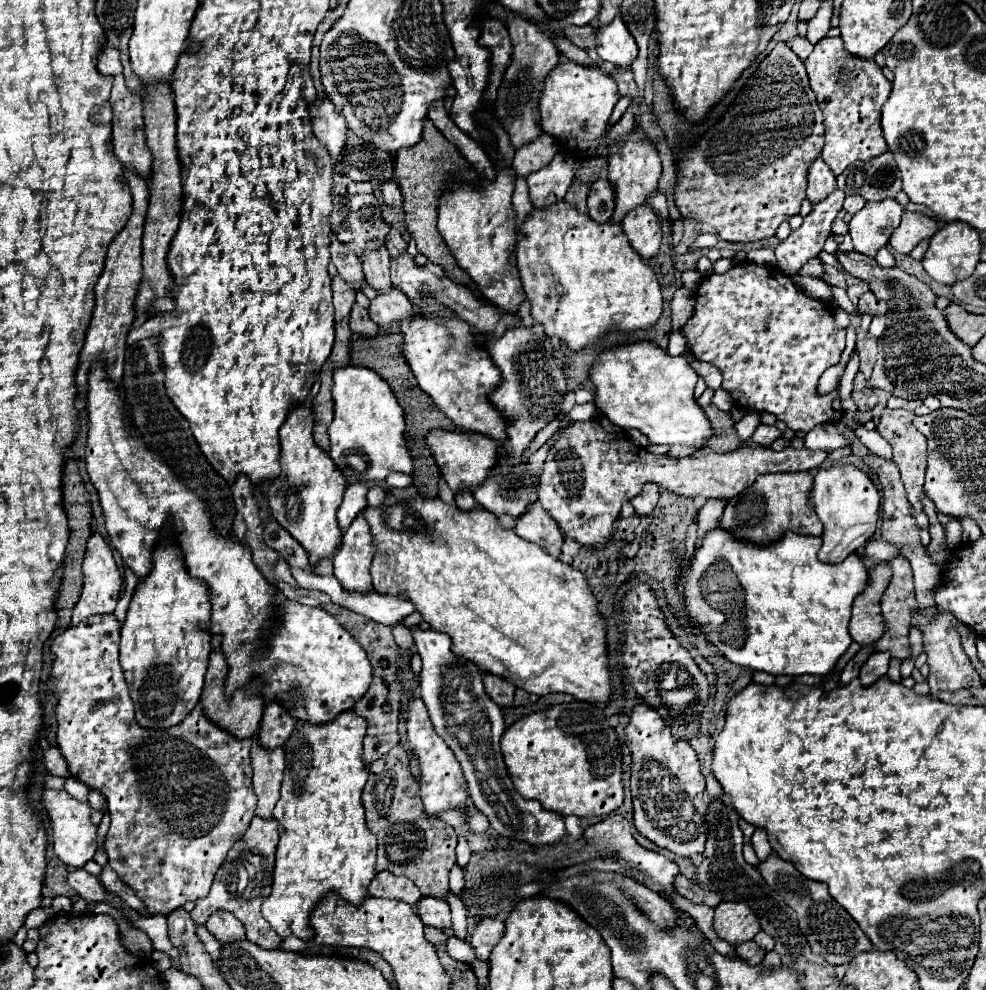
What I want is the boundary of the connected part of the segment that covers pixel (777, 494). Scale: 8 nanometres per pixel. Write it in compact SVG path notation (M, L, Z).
M774 472L762 474L756 482L726 502L724 514L720 518L720 528L730 532L734 538L756 544L770 546L778 542L786 532L796 534L822 534L822 522L808 504L808 492L812 486L812 472Z

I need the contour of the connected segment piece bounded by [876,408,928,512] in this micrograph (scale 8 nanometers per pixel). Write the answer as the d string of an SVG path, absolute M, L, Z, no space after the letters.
M884 410L882 418L878 420L876 432L886 438L894 450L892 460L898 464L900 474L902 474L902 484L906 486L906 496L910 500L910 504L922 512L922 494L924 494L924 472L926 472L926 458L928 458L928 450L926 450L926 438L912 426L912 418L914 412L912 410Z

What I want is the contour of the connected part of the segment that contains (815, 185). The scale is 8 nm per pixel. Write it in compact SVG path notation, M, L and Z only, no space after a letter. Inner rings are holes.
M818 156L814 162L810 162L808 168L808 190L806 196L810 202L820 202L824 196L828 196L836 188L836 176L834 172L824 164L824 160Z

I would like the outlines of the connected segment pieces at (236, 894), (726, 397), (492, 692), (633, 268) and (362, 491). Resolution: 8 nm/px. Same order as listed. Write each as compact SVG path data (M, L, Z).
M254 816L246 834L230 848L224 864L216 872L216 878L212 882L210 894L196 902L194 910L190 912L192 920L198 924L204 924L208 916L214 910L228 910L232 912L246 928L246 938L266 950L280 948L282 938L270 928L270 924L264 920L260 906L270 896L272 886L272 872L274 872L274 852L278 844L278 820L262 820L260 816Z
M716 390L716 398L714 398L714 404L716 404L716 408L720 408L720 410L724 410L724 412L730 412L730 408L734 406L734 402L732 402L732 398L730 398L730 394L726 392L726 390Z
M488 672L482 674L484 678L484 688L488 696L498 704L498 706L512 706L514 700L514 684L502 680L502 676L490 676Z
M562 200L550 208L534 208L520 230L518 270L526 296L532 302L532 318L542 322L550 338L558 338L570 350L580 352L610 332L630 334L652 328L662 314L662 290L656 274L632 250L620 224L596 224L590 216L578 214Z
M350 484L344 492L344 500L336 512L338 526L342 532L350 526L350 522L356 518L356 514L366 506L366 492L368 488L364 484Z

